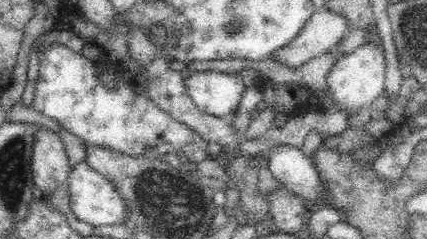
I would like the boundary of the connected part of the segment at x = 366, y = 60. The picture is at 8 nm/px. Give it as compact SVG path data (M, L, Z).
M379 36L373 41L365 40L355 51L344 54L334 63L326 75L326 87L346 109L361 111L369 101L384 91L385 61L384 47Z

